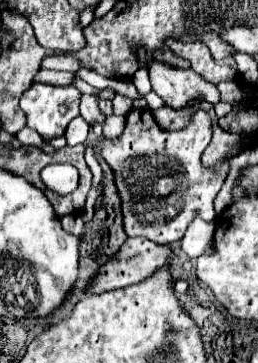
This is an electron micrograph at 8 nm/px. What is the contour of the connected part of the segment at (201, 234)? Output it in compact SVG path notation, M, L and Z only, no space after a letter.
M194 220L186 234L181 240L183 251L190 258L197 258L205 253L208 246L214 238L216 224L214 222L202 222L202 220Z

